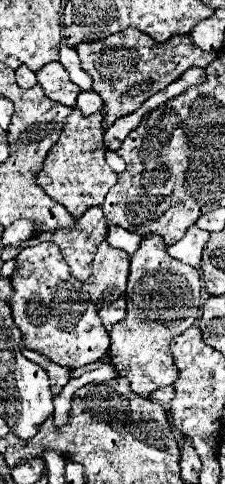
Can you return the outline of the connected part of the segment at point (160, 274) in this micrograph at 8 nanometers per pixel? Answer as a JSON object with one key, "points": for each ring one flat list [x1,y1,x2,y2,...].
{"points":[[144,235,140,247,130,257,128,275,128,317,110,333,110,361,120,377,130,381,130,387,140,397,150,397,156,389,172,385,178,379,178,369,170,351,170,341,194,325,200,311,202,281,194,267,172,259,160,235]]}

